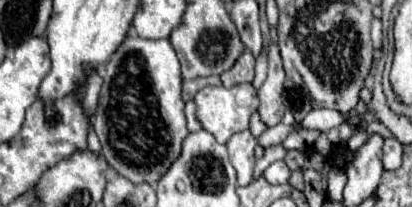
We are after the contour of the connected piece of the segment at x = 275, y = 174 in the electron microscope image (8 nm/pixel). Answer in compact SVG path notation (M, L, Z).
M279 160L279 162L273 162L273 164L263 172L263 176L265 176L267 182L271 182L271 184L287 184L287 180L289 180L289 176L291 176L291 170L287 168L287 164L285 164L283 160Z

